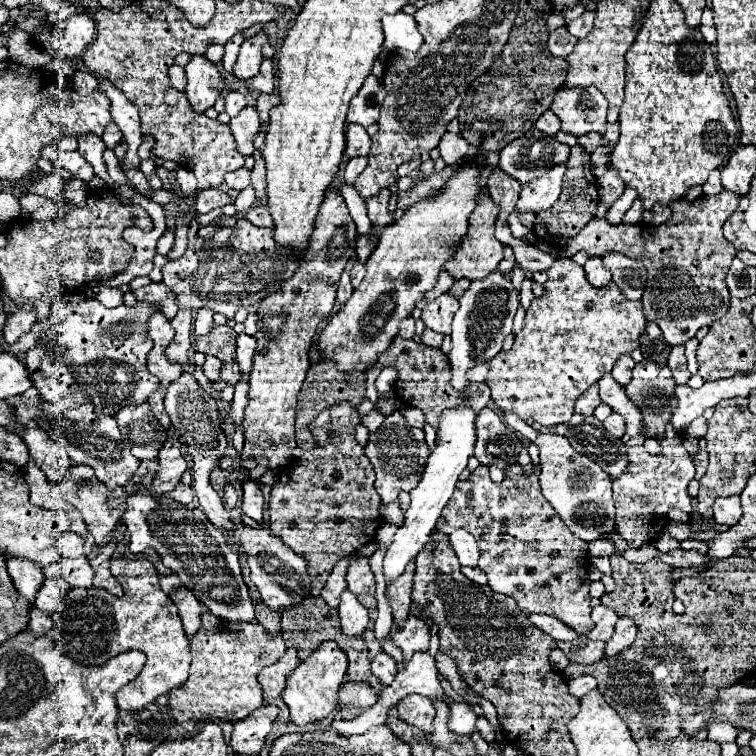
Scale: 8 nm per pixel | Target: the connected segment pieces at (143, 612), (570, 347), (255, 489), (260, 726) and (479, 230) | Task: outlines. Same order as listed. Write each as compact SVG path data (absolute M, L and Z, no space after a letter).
M111 560L111 574L123 586L123 596L101 594L97 588L71 588L61 604L63 610L55 616L57 622L51 634L69 658L83 664L107 662L129 648L141 650L147 656L141 674L115 692L119 710L139 712L157 696L167 694L171 688L177 688L187 680L191 664L189 638L185 636L175 604L161 590L159 574L149 560Z
M557 258L553 266L547 270L545 294L535 298L531 308L525 314L525 326L515 336L515 344L509 352L499 352L487 364L489 368L489 388L491 398L501 410L509 410L517 414L521 420L533 420L541 426L557 426L567 424L573 416L575 400L595 382L601 380L603 374L611 372L619 356L631 354L631 350L639 348L639 336L645 330L643 304L627 300L619 288L611 282L603 288L595 288L587 282L585 272L571 258Z
M247 478L243 482L243 504L241 504L241 508L255 522L263 520L263 492L259 488L261 482L267 482L267 478L259 478L259 480Z
M267 704L251 712L251 716L235 722L231 734L231 748L237 754L259 754L277 714L279 708Z
M483 190L481 196L479 196L477 206L473 210L473 214L469 216L469 230L467 230L467 234L459 242L453 258L447 264L443 264L443 270L449 272L455 280L461 280L461 278L477 280L477 278L483 278L483 276L487 276L487 274L491 274L491 272L497 270L497 264L503 260L503 244L493 236L497 214L499 214L497 204Z

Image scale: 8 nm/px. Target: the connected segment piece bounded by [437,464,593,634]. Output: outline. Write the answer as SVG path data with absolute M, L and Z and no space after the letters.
M513 464L505 470L505 480L495 484L489 478L489 468L479 466L475 472L471 472L467 480L457 484L451 500L443 508L437 528L443 534L451 534L457 528L465 528L475 536L481 550L479 568L487 574L487 584L491 586L491 590L515 598L525 614L549 614L571 626L575 632L587 634L593 628L589 604L589 572L585 570L589 568L589 558L585 554L587 542L571 534L559 514L545 500L539 488L539 474L538 465L533 465L531 476L525 476L523 468L519 464Z

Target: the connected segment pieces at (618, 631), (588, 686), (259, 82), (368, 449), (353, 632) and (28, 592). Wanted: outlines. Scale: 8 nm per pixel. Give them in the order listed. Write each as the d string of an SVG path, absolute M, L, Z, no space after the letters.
M619 618L615 624L615 632L611 636L611 640L605 642L605 654L607 656L615 656L619 652L623 652L625 648L629 648L635 640L637 628L629 618Z
M579 676L579 678L567 682L567 690L569 690L575 698L583 698L583 696L589 694L593 688L597 688L597 682L595 682L595 678L591 678L591 676Z
M271 60L261 62L261 70L255 78L251 78L251 86L257 92L267 92L267 94L271 94L275 90L275 76L273 76L273 62Z
M393 412L383 420L379 426L379 432L369 434L369 440L365 444L365 456L375 468L375 490L381 496L383 504L389 504L397 500L399 492L413 490L415 484L419 482L419 476L423 474L427 456L429 456L429 446L425 444L425 432L419 428L409 428L405 424L405 418L399 412Z
M345 590L341 594L339 602L339 616L341 616L341 626L347 636L359 636L367 624L369 624L369 610L357 600L355 594Z
M7 558L7 570L13 578L15 588L21 596L25 596L31 604L35 602L37 590L43 582L43 568L39 564L31 564L31 560L19 560L19 558Z

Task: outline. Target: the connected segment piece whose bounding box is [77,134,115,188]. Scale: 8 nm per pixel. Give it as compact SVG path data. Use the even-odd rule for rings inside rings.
M87 134L87 136L81 136L79 138L79 154L93 166L93 170L95 170L95 176L99 176L107 186L115 186L115 182L109 178L109 174L107 174L107 168L105 168L105 162L103 162L103 152L105 152L105 144L103 144L103 140L99 138L99 136L91 136L91 134Z

